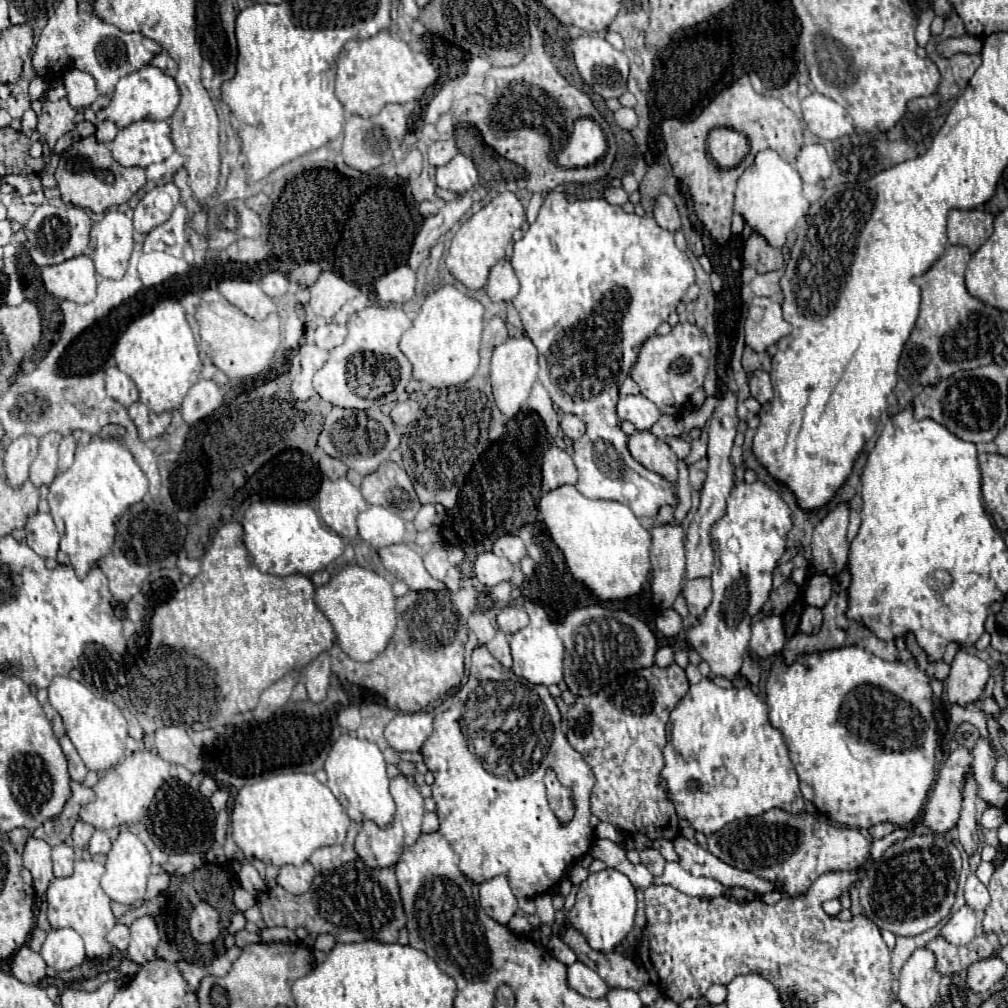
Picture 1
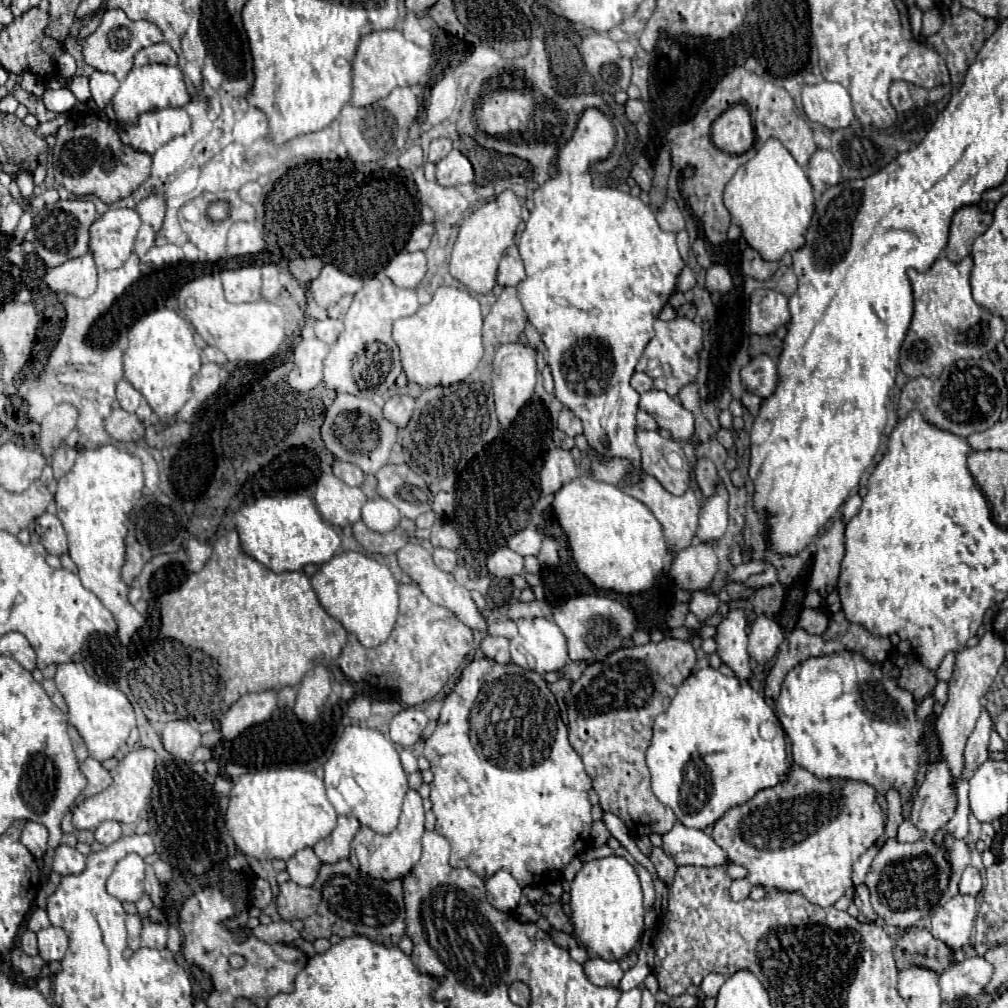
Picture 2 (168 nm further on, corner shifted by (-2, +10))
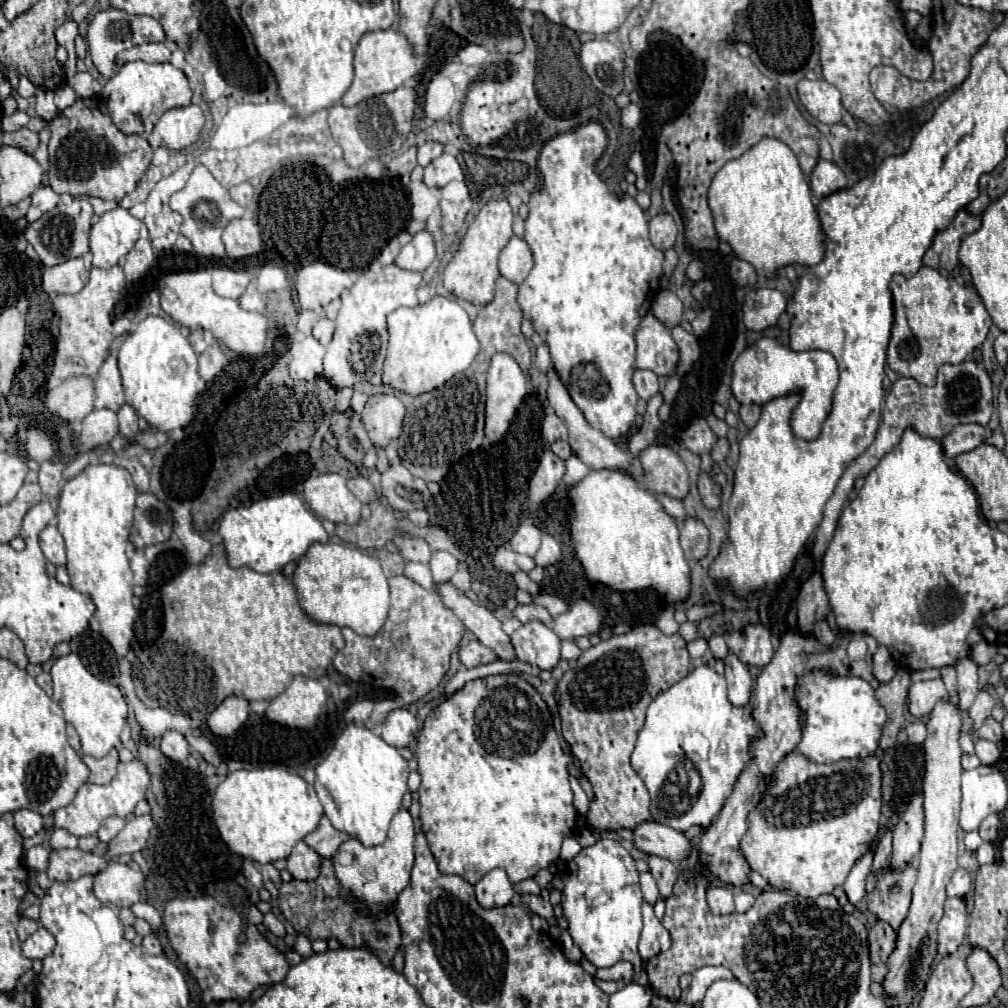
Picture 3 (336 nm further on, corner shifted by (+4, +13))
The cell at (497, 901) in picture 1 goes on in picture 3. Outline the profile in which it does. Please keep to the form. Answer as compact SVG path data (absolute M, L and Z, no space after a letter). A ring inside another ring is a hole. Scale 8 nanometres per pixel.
M503 869L489 871L477 885L475 895L481 907L493 909L493 907L505 907L513 897L513 885L507 879L507 873Z

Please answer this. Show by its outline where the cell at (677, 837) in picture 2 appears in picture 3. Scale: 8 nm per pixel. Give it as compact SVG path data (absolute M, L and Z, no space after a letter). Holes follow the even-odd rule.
M645 821L633 829L633 843L641 853L665 857L669 861L685 859L691 853L691 843L683 833L667 825L657 825L655 821Z

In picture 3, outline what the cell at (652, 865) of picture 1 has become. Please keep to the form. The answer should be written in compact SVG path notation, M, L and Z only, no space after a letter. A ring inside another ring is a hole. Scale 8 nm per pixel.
M651 855L649 857L649 871L651 871L651 875L655 877L655 881L659 885L661 897L667 899L671 895L671 891L673 891L675 881L677 881L677 867L667 859Z

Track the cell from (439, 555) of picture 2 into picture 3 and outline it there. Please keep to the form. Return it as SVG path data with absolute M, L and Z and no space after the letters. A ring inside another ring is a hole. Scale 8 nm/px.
M435 551L431 561L429 561L429 567L433 571L433 579L439 581L439 583L445 583L449 581L455 571L457 571L457 559L451 555L451 553L445 553L445 551Z

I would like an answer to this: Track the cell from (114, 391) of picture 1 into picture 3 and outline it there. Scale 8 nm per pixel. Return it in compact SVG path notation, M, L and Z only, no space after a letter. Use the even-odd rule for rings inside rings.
M123 405L119 409L117 417L119 417L119 435L125 437L129 443L135 443L135 435L139 433L137 411L131 405Z

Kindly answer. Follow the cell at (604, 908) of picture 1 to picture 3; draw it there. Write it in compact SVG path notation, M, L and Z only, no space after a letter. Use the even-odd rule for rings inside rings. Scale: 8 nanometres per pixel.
M597 839L595 845L589 845L575 855L563 873L563 915L569 923L569 933L575 945L581 949L583 957L595 967L613 967L619 961L633 963L633 982L638 981L641 973L642 959L637 951L639 935L641 935L641 903L643 895L639 889L639 873L635 869L633 857L621 847L615 839Z

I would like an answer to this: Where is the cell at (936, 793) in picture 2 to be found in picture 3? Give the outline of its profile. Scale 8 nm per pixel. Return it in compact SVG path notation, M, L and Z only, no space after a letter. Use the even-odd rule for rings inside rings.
M915 795L907 805L903 817L893 827L893 853L889 859L889 867L895 871L903 871L909 863L919 855L923 839L923 805L921 795Z

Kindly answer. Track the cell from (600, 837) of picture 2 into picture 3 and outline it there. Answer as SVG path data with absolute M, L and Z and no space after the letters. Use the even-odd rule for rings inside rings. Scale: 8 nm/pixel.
M637 625L629 633L611 635L609 639L591 645L577 659L577 667L569 669L557 685L559 715L563 723L563 737L569 743L571 751L579 757L581 767L587 779L593 785L595 799L587 811L587 821L597 831L617 831L617 829L635 829L639 823L649 819L649 793L641 777L631 769L629 757L635 747L635 739L645 721L645 711L649 701L657 697L669 685L681 681L689 673L689 653L685 641L679 635L663 635L655 625Z

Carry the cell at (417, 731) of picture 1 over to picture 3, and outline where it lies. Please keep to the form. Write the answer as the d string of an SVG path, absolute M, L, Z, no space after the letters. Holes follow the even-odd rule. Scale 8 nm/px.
M395 709L383 721L381 737L385 743L401 749L415 741L417 731L419 731L419 723L417 723L415 715L409 713L407 709Z

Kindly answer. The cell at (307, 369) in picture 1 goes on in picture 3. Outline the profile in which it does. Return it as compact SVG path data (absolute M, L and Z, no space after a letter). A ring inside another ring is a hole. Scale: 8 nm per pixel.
M311 335L301 341L293 341L289 347L291 377L303 379L303 381L321 377L323 375L323 355L325 355L325 347L321 347L319 341L313 339Z

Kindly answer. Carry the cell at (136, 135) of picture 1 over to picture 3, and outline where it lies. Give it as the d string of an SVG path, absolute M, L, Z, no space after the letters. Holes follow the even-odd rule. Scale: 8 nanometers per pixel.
M187 105L169 109L153 127L149 135L149 145L153 149L167 147L173 151L185 149L199 139L205 125L205 115L199 105Z

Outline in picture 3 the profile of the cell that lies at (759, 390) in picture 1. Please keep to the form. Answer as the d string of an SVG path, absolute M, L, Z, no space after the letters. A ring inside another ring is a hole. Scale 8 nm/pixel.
M771 337L759 339L755 345L747 347L733 365L733 383L731 391L741 405L763 405L771 399L785 395L799 395L801 401L791 413L793 435L805 441L819 437L821 425L831 411L833 391L839 381L837 361L827 351L793 351L785 345L779 345Z

